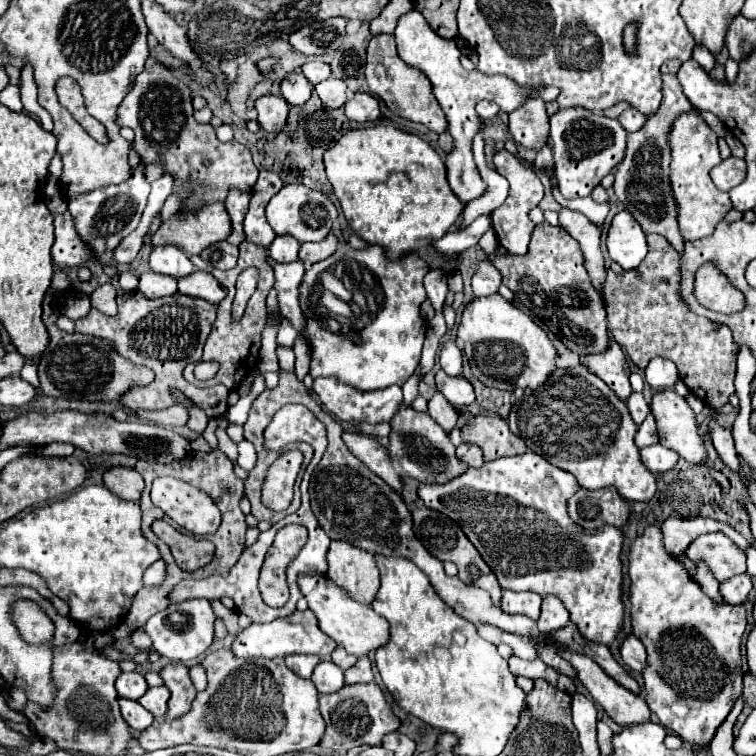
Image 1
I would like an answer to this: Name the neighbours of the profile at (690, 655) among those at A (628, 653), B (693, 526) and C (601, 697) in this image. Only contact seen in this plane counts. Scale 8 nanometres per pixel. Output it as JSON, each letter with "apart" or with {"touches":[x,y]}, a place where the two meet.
{"A":{"touches":[645,650]},"B":{"touches":[663,544]},"C":{"touches":[647,704]}}

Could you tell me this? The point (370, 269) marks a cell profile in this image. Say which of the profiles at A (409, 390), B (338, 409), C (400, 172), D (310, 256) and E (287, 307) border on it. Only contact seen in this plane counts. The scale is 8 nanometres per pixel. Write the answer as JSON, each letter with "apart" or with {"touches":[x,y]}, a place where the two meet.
{"A":{"touches":[407,379]},"B":{"touches":[353,387]},"C":{"touches":[386,256]},"D":{"touches":[316,262]},"E":{"touches":[298,299]}}

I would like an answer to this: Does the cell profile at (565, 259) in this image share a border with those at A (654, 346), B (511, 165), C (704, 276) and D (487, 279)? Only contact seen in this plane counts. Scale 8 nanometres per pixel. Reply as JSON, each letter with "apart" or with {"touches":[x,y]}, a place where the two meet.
{"A":{"touches":[606,316]},"B":{"touches":[527,245]},"C":"apart","D":{"touches":[499,272]}}

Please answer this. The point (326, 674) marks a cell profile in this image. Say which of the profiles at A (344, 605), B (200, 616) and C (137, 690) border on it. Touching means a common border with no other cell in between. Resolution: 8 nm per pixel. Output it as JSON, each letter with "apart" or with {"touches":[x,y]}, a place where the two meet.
{"A":"apart","B":"apart","C":"apart"}

